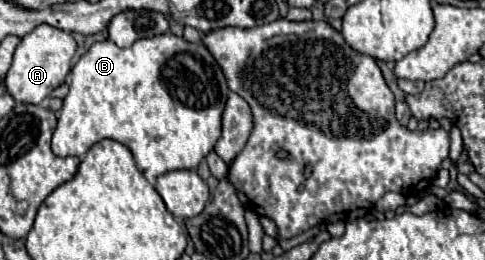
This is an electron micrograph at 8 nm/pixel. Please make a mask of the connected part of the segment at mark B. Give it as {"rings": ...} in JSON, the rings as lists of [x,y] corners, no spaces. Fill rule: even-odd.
{"rings":[[[171,32],[137,40],[129,48],[119,48],[111,40],[103,40],[89,48],[89,52],[73,66],[69,76],[69,94],[63,100],[51,142],[51,150],[57,156],[83,158],[95,142],[111,138],[133,152],[137,168],[151,184],[155,184],[161,174],[173,170],[195,170],[219,140],[229,86],[223,70],[203,44],[187,42],[183,36]]]}

